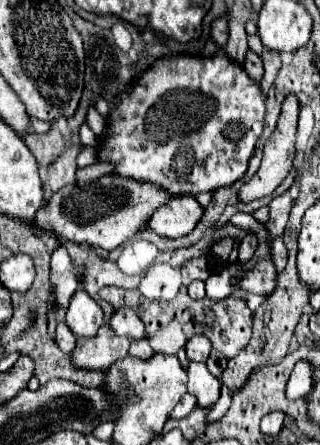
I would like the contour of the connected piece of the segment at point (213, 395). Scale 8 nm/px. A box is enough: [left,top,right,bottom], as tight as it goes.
[188,362,220,408]

